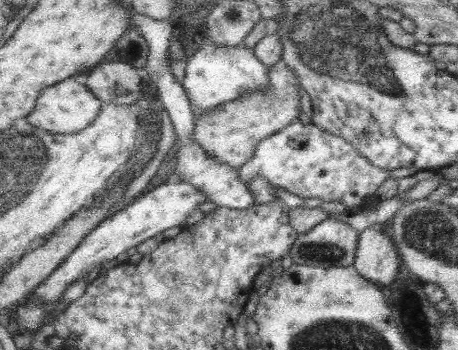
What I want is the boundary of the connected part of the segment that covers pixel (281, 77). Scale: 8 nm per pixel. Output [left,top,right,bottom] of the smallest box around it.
[195,62,299,168]

